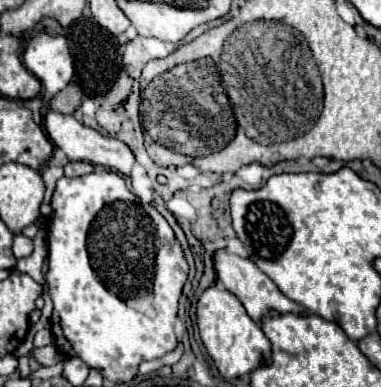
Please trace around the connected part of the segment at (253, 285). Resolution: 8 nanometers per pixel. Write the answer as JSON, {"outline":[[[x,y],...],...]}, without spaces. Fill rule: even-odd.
{"outline":[[[217,250],[213,254],[213,266],[215,266],[215,278],[217,278],[217,282],[223,284],[231,294],[235,294],[239,298],[239,302],[245,306],[245,310],[251,316],[251,320],[255,320],[257,324],[261,324],[261,318],[269,310],[277,310],[281,314],[287,314],[287,312],[303,312],[303,306],[299,306],[297,302],[289,300],[277,288],[277,284],[267,274],[263,274],[249,258],[241,258],[237,254],[227,254],[225,250]]]}

